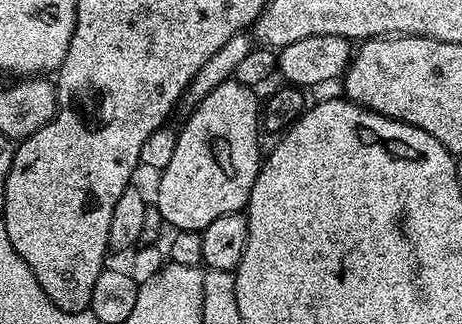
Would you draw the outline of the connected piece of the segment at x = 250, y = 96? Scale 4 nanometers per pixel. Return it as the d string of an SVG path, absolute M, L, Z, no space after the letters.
M230 79L215 87L192 110L193 113L185 121L177 142L173 145L173 154L161 173L161 182L157 185L157 202L155 208L161 215L166 226L173 225L174 230L195 229L202 230L219 215L242 212L249 204L251 187L261 170L263 149L257 142L257 129L259 133L259 97L248 85Z

